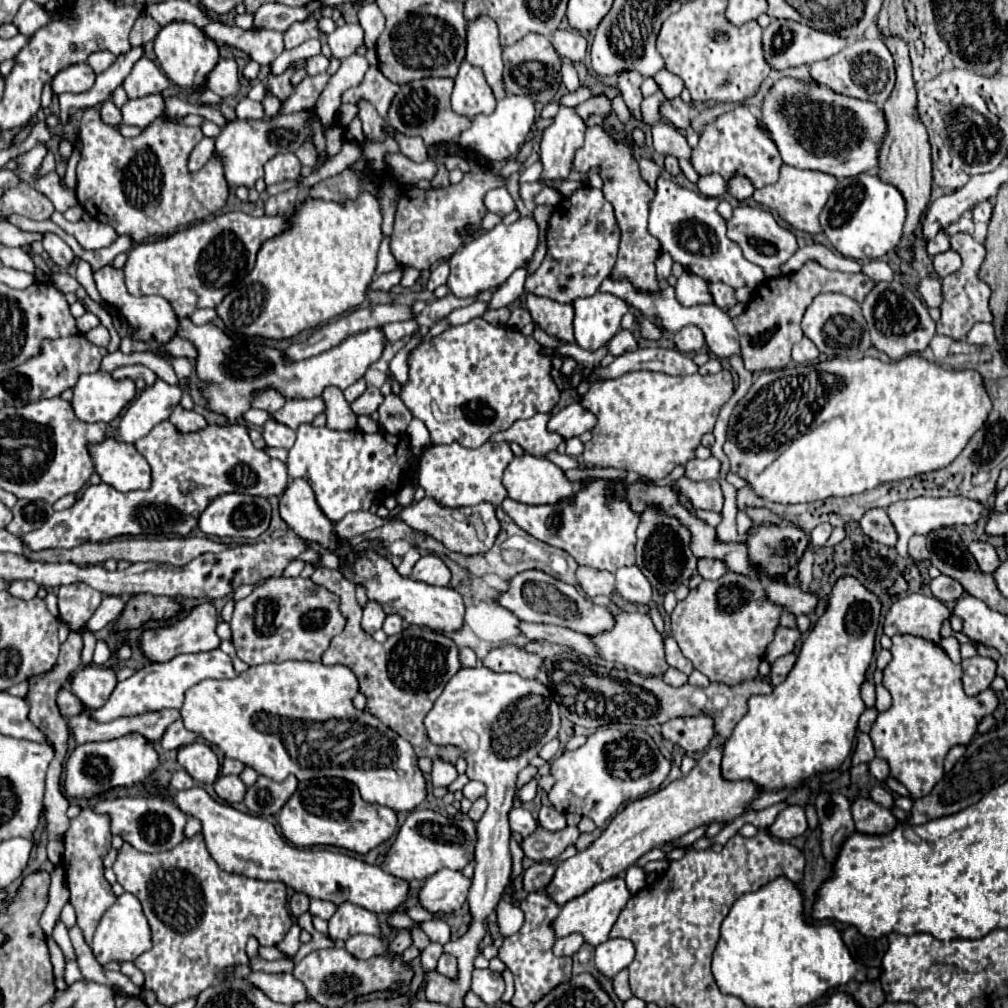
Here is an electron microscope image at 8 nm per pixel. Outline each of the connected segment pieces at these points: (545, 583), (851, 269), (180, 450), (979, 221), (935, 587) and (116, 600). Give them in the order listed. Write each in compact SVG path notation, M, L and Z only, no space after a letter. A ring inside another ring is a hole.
M530 569L530 571L522 571L518 575L514 575L508 581L508 591L504 591L498 597L498 603L512 611L520 621L528 621L528 623L552 623L552 625L560 625L560 627L568 627L572 631L584 633L584 635L596 635L602 633L610 627L614 627L614 613L608 607L600 607L592 601L588 601L584 595L578 593L578 589L574 585L568 585L560 579L554 579L552 575L540 571L540 569ZM532 583L532 601L526 597L524 599L524 585Z
M814 243L814 245L808 245L808 247L800 247L782 267L780 267L780 271L784 273L784 275L788 275L788 273L794 273L794 271L798 271L806 261L818 261L820 265L824 265L826 269L838 269L838 271L848 271L848 273L858 273L860 271L860 263L858 261L854 261L854 259L848 259L848 257L844 257L844 255L840 255L840 253L836 253L836 251L832 251L832 249L828 249L828 247L824 247L824 245L818 245L818 243Z
M170 421L158 423L146 437L142 437L134 447L146 457L146 461L152 467L152 487L148 491L130 491L120 493L114 491L114 487L100 483L90 485L84 491L84 497L80 497L70 509L56 511L40 529L34 529L30 533L22 535L22 543L30 547L30 551L42 551L42 549L72 549L80 541L106 541L122 535L168 535L178 533L186 535L190 533L196 523L198 515L206 509L206 503L214 499L214 495L222 493L246 493L256 497L280 497L288 487L288 475L286 475L286 463L280 459L270 459L262 449L256 449L248 437L248 429L244 425L206 425L202 431L194 433L178 433Z
M990 201L980 203L978 207L974 207L972 215L974 215L974 223L976 223L976 227L978 227L976 237L980 237L982 229L984 229L984 227L990 223L990 217L992 217L992 203L990 203Z
M940 575L940 577L932 579L930 589L932 589L932 595L936 599L944 601L944 603L946 601L958 601L964 595L964 587L956 579L952 579L948 575Z
M116 595L104 596L100 607L96 609L96 613L92 615L92 619L90 619L90 623L88 623L90 631L100 631L100 629L104 629L108 623L116 621L116 619L120 617L124 605L126 605L126 603L124 603L120 597L116 597Z

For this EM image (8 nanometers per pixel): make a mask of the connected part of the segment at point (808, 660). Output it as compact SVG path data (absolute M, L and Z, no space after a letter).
M852 575L838 577L830 591L828 607L816 625L808 631L806 641L800 647L796 665L788 673L786 681L776 685L770 695L754 695L748 699L748 713L740 719L722 751L722 777L728 781L750 779L762 791L798 787L804 779L824 769L836 769L850 755L858 719L864 713L860 699L860 687L866 681L866 671L874 659L874 639L880 625L882 601L876 593L864 587Z

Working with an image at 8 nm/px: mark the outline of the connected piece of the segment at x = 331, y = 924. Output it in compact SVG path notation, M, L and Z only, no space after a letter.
M342 903L338 905L336 913L328 921L328 937L330 939L350 939L352 935L358 933L368 933L368 935L378 935L380 925L378 919L372 911L366 911L364 907L352 905L352 903Z

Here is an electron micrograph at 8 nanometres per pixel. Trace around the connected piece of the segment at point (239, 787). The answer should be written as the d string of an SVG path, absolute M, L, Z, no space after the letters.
M220 775L214 783L214 791L220 799L228 801L228 803L238 803L244 799L246 795L246 785L242 783L242 779L238 775Z

